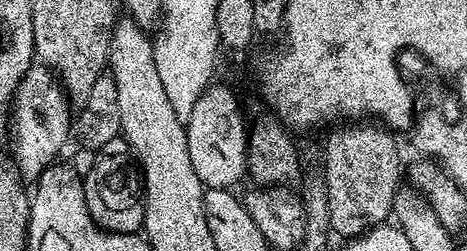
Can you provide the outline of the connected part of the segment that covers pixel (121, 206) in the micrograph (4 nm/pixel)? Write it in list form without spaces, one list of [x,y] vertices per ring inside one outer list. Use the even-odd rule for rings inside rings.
[[[99,151],[95,153],[95,162],[88,174],[82,176],[85,191],[85,207],[89,207],[91,217],[109,233],[139,233],[145,219],[145,199],[143,198],[143,175],[140,166],[130,152],[111,153]]]

